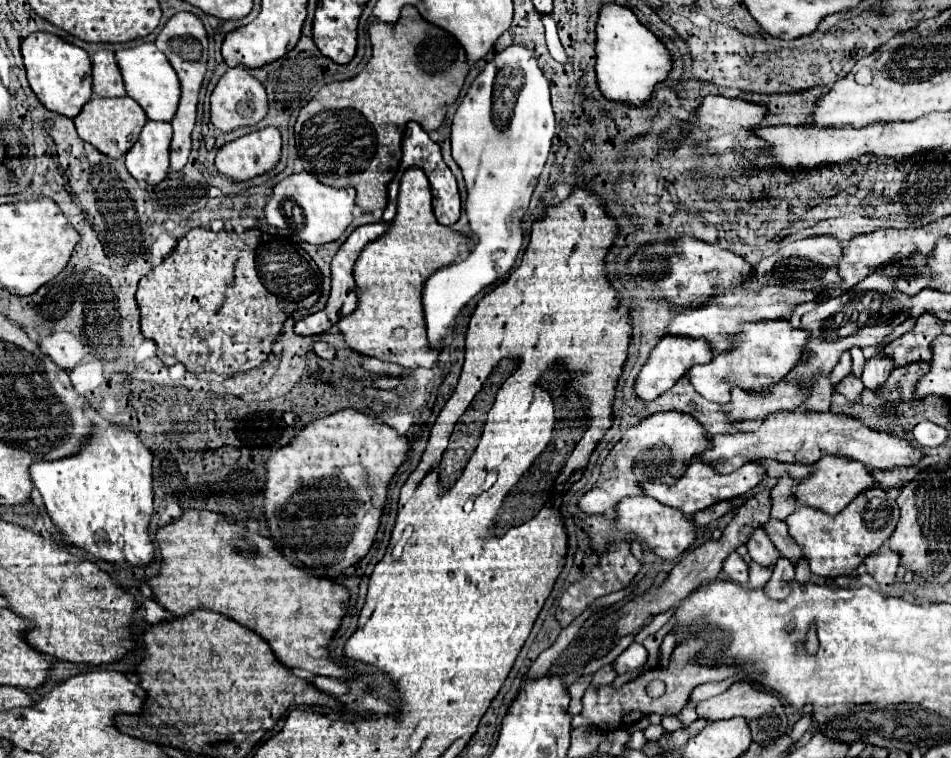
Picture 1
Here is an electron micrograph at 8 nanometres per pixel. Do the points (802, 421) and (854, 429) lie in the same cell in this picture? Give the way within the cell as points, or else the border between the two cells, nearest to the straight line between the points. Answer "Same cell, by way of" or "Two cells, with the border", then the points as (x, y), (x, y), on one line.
Same cell, by way of (829, 419)

